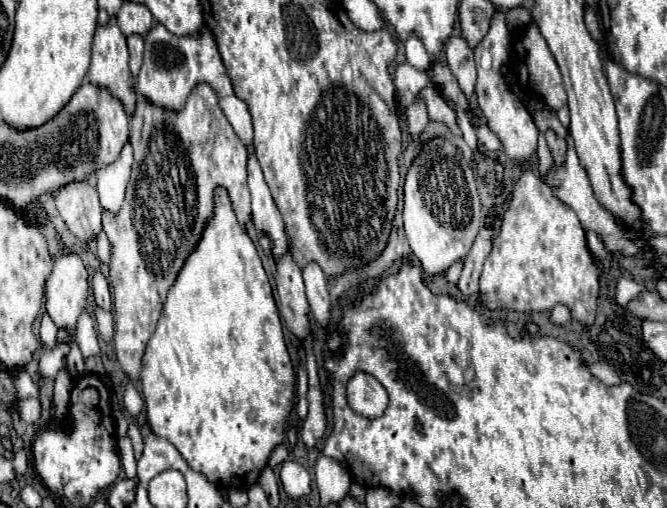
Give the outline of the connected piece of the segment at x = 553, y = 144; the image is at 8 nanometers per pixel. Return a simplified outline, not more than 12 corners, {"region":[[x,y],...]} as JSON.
{"region":[[545,132],[555,164],[565,160],[567,144],[555,132]]}

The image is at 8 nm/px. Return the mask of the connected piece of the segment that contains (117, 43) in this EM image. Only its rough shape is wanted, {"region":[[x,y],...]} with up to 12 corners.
{"region":[[117,18],[95,30],[91,84],[135,110],[125,36]]}

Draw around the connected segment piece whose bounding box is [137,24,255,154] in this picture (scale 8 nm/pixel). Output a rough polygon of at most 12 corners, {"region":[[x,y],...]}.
{"region":[[163,24],[145,36],[137,92],[181,110],[211,84],[249,154],[251,114],[235,96],[211,30],[179,38]]}

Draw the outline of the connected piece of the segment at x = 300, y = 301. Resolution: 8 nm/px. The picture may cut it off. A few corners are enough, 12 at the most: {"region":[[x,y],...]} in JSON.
{"region":[[291,252],[277,260],[279,312],[303,340],[309,334],[301,268]]}

